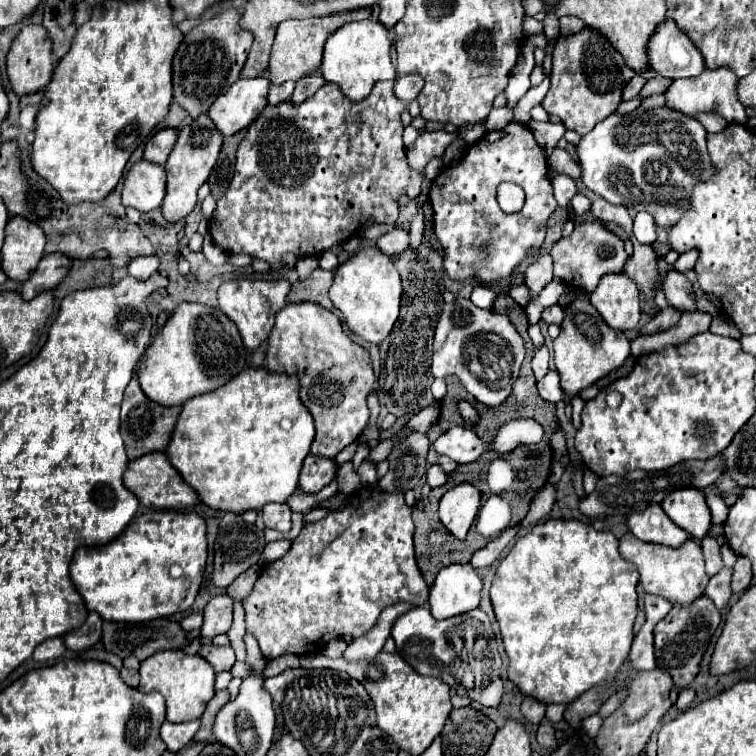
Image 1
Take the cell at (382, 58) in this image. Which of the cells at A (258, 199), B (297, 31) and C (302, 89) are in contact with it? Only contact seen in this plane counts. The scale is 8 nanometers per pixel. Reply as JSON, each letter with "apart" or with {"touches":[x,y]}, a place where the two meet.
{"A":{"touches":[364,98]},"B":{"touches":[334,32]},"C":{"touches":[323,77]}}

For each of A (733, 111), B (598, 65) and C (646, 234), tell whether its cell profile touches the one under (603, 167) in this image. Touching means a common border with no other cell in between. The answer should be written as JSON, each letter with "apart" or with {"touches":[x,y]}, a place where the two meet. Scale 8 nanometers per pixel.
{"A":{"touches":[680,112]},"B":{"touches":[598,122]},"C":{"touches":[649,214]}}

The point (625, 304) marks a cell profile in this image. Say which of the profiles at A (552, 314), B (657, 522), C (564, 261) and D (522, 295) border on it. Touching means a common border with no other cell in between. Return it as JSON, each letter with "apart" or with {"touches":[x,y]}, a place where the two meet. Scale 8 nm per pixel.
{"A":"apart","B":"apart","C":{"touches":[602,278]},"D":"apart"}

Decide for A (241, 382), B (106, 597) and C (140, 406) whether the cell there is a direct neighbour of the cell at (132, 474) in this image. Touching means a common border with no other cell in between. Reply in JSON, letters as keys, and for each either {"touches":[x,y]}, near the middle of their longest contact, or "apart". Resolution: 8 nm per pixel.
{"A":{"touches":[182,476]},"B":{"touches":[168,509]},"C":{"touches":[146,454]}}

